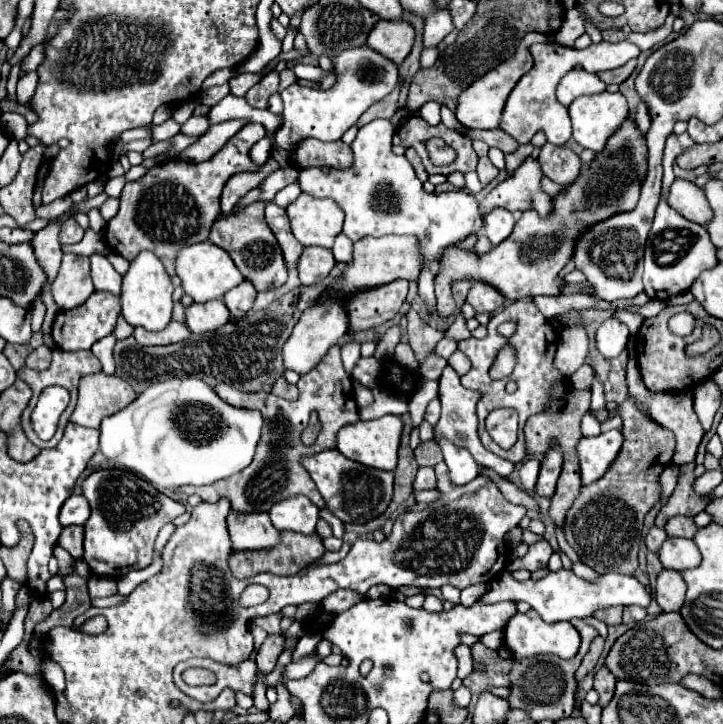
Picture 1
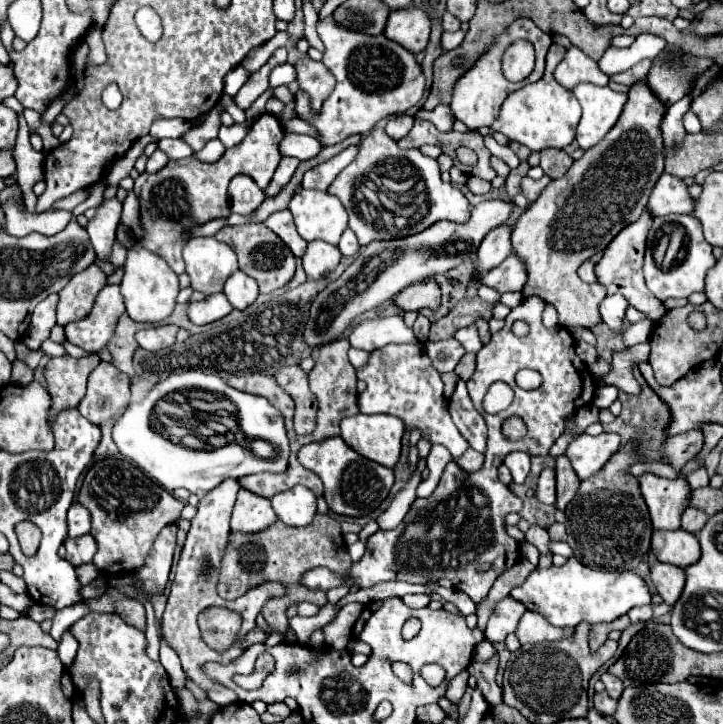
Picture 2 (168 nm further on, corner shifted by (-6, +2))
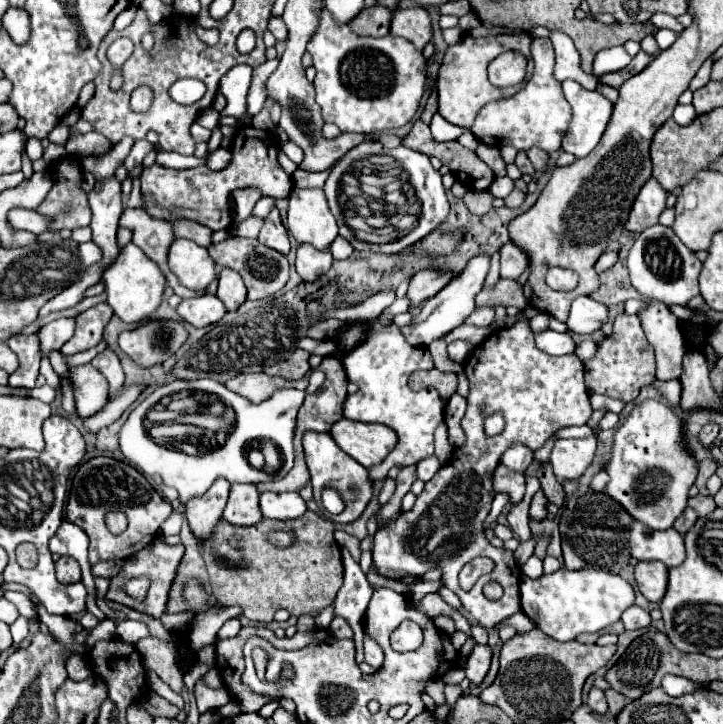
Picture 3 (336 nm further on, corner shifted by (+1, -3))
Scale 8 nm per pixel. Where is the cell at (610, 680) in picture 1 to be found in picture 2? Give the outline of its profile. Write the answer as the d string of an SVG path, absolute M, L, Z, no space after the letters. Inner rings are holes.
M603 673L603 675L601 675L601 681L603 681L605 691L609 693L609 697L613 697L613 699L619 699L619 697L621 697L621 693L623 693L623 683L621 683L621 679L613 677L611 673Z

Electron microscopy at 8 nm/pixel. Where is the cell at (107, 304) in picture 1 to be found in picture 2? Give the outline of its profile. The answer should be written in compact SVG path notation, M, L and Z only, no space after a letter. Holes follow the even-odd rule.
M105 285L97 295L91 313L81 321L73 321L65 327L65 337L69 343L89 353L101 351L113 337L123 311L125 305L119 285Z

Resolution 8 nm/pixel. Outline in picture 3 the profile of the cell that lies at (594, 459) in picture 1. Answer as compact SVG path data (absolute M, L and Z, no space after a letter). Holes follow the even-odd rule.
M596 436L588 438L570 438L570 440L556 440L550 464L558 480L576 480L584 474L588 464L596 456Z

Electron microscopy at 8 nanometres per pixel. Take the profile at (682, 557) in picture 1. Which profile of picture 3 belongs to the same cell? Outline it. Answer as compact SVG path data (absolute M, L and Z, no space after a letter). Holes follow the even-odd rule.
M642 522L630 524L630 554L636 560L660 560L668 568L680 566L686 558L684 536L674 528L652 530Z

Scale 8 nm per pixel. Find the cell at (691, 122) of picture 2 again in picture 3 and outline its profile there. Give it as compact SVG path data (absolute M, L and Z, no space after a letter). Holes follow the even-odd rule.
M678 104L678 106L674 108L672 118L674 118L680 126L686 126L690 120L696 118L696 110L694 110L692 104L690 104L690 106L682 106L682 104Z

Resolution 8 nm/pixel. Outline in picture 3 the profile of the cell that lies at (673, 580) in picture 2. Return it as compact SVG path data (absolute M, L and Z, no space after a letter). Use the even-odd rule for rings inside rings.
M638 562L634 576L636 576L638 590L650 602L662 600L668 584L668 568L662 562Z

